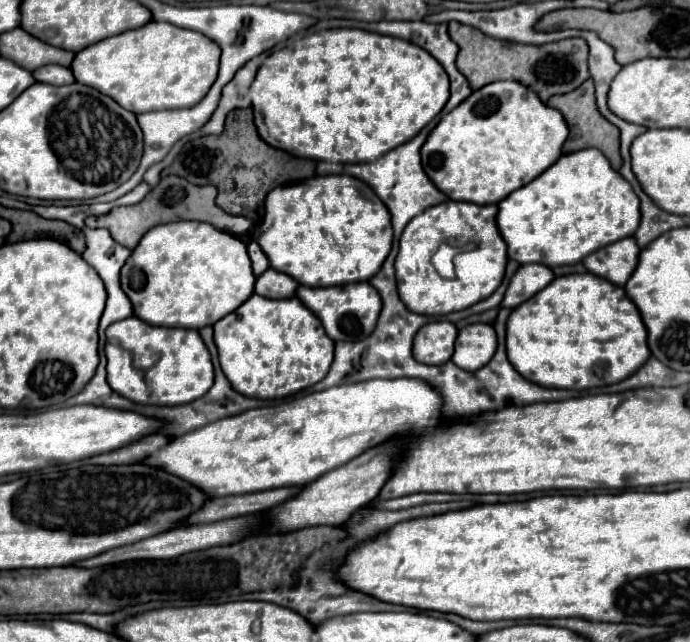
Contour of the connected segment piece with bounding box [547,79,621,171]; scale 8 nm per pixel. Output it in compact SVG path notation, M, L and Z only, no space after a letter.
M587 79L587 83L583 83L583 87L577 87L575 91L571 93L565 93L565 95L553 95L549 101L547 101L549 107L561 111L567 127L569 127L569 137L563 145L563 153L571 153L571 151L577 151L577 149L587 149L587 147L595 147L595 149L601 149L607 157L609 157L609 163L613 165L613 169L617 171L621 167L621 155L619 155L619 129L613 127L607 119L601 117L601 113L597 111L597 105L595 105L595 89L593 89L593 81Z

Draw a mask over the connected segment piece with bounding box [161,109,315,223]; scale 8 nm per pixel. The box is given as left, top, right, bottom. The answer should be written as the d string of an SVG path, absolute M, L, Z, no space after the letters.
M235 109L227 115L227 121L225 121L225 131L217 137L217 135L203 135L199 139L193 139L193 141L187 141L181 149L181 153L175 157L173 165L169 165L167 169L161 171L161 175L177 175L177 177L183 177L187 179L189 183L193 185L215 185L219 195L217 195L217 205L229 213L229 215L243 215L243 217L249 217L253 223L259 223L265 215L265 197L271 189L275 189L277 185L283 185L283 183L289 183L291 177L293 177L293 183L299 181L301 177L307 179L307 177L313 177L315 175L315 161L313 159L297 159L297 157L291 157L289 153L281 155L283 151L279 149L273 149L271 145L267 145L259 135L257 135L257 129L253 125L253 111L251 109Z

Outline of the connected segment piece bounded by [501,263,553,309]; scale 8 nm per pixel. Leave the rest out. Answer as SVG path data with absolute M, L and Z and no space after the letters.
M539 263L521 265L505 291L501 307L507 307L507 309L519 307L519 303L525 303L527 299L531 299L531 295L547 287L551 279L553 279L553 273L545 265L539 265Z

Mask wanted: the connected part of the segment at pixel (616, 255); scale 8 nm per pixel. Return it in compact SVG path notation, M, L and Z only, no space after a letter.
M627 237L621 239L619 243L595 251L583 261L583 265L587 267L589 273L599 275L609 283L615 283L617 287L625 287L627 279L631 277L631 271L635 269L637 257L639 257L639 247L633 237Z

